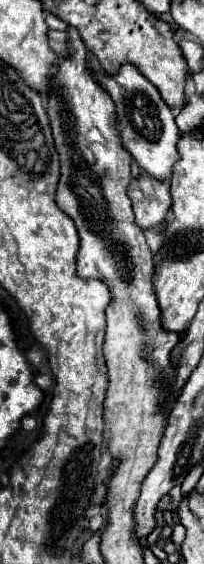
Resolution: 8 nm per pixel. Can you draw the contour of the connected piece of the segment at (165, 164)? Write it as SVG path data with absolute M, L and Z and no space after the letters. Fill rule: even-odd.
M124 65L120 75L104 75L96 71L96 79L100 79L102 87L110 93L116 103L118 119L120 119L120 133L124 139L124 147L132 153L138 165L160 181L168 181L172 177L172 167L176 159L180 159L176 151L176 141L180 141L180 129L176 127L172 109L162 101L158 89L144 77L134 65Z

